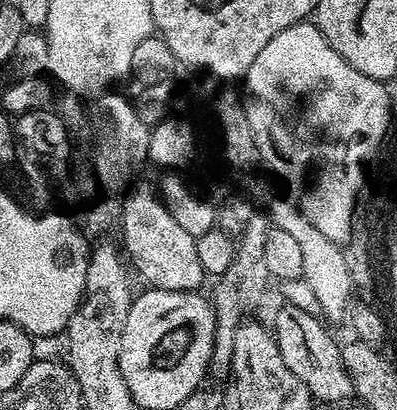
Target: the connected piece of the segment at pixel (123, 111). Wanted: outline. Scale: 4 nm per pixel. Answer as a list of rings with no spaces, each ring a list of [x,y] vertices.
[[[112,90],[94,97],[89,104],[89,126],[91,124],[91,136],[95,139],[95,164],[93,171],[100,189],[107,192],[119,192],[123,194],[132,187],[135,175],[142,170],[143,164],[148,163],[147,151],[149,150],[150,127],[139,117],[136,105],[131,104],[123,96],[118,96],[118,91]]]

